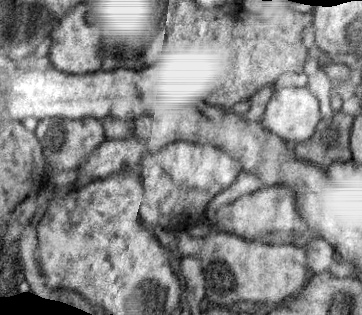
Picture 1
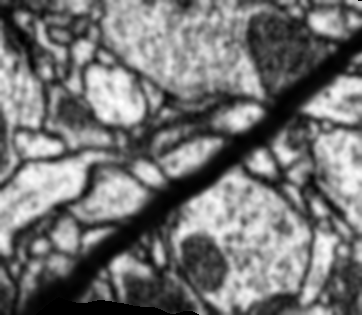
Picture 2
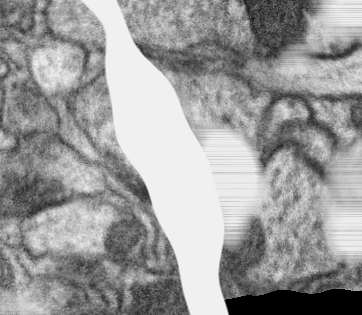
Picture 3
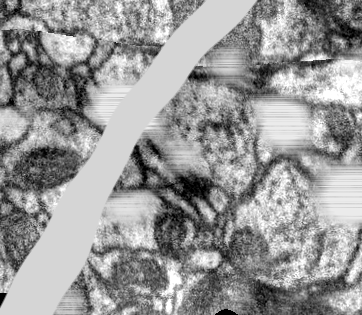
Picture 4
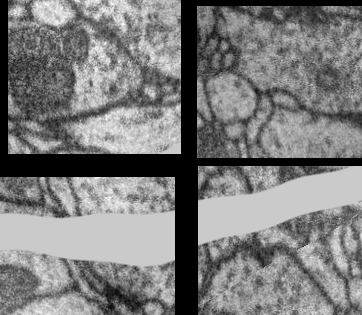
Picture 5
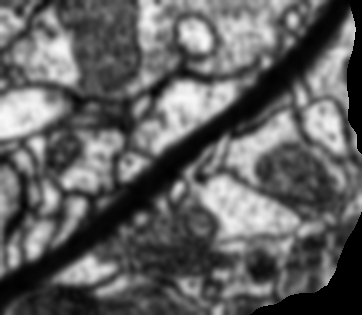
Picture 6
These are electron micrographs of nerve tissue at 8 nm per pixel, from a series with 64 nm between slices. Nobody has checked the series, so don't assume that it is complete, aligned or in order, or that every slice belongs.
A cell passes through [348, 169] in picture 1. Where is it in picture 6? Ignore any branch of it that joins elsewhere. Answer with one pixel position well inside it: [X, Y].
[321, 120]

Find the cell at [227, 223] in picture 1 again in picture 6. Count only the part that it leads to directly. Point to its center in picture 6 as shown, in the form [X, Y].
[279, 160]

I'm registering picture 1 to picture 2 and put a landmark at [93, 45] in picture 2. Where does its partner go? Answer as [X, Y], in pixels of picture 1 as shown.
[310, 72]

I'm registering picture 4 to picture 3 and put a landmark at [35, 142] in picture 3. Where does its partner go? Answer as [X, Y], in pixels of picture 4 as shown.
[50, 118]

